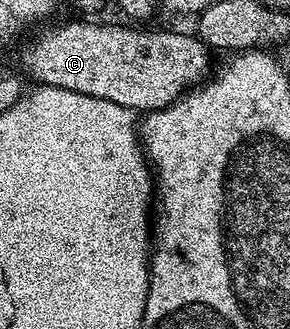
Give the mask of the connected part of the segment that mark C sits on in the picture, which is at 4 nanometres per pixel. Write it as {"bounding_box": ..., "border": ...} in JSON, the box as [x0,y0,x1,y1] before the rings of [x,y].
{"bounding_box":[21,22,211,112],"border":[[[65,22],[62,26],[53,26],[50,30],[43,31],[38,38],[31,39],[22,48],[21,66],[34,78],[34,83],[58,86],[71,92],[111,100],[134,112],[167,108],[182,94],[188,94],[210,77],[211,50],[192,33],[176,34],[173,30],[145,30],[149,28],[124,25],[104,26],[101,22]]]}

